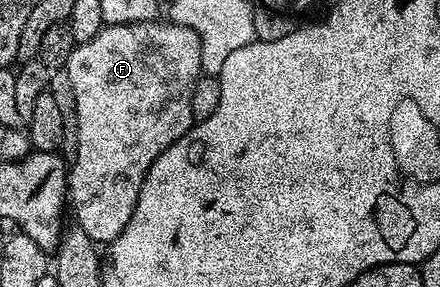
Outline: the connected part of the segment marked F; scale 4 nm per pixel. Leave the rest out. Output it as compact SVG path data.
M170 20L160 21L105 25L92 40L77 43L65 66L74 88L78 134L78 152L68 173L70 208L76 225L97 244L110 244L121 234L133 215L150 164L195 121L191 97L202 74L200 34Z

